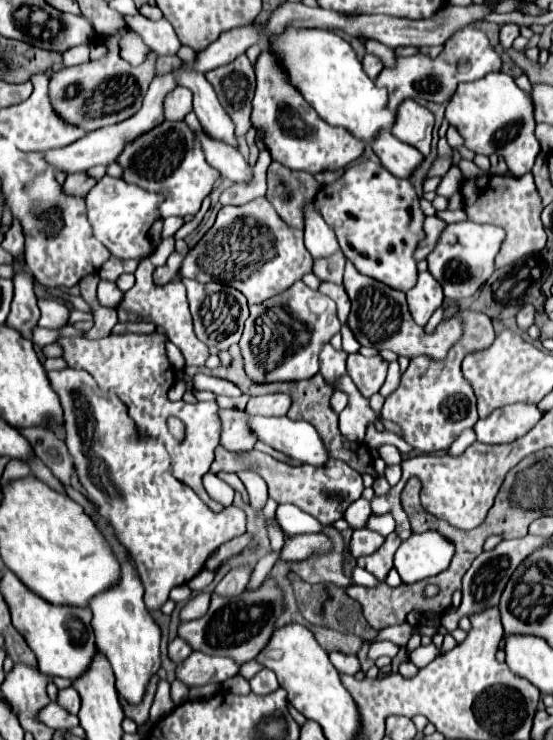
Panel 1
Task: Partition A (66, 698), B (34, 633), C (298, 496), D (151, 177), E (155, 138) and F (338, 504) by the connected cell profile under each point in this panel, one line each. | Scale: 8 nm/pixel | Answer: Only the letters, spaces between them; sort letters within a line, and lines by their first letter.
A
B
C F
D E

